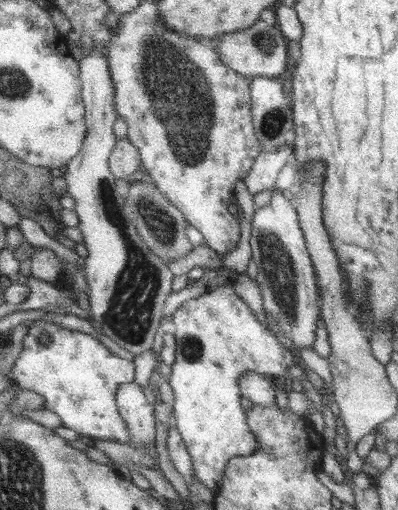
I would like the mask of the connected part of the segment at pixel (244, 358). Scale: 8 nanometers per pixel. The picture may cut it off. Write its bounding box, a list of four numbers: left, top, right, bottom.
[169,283,293,493]

